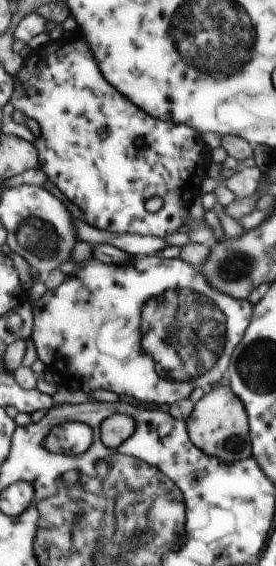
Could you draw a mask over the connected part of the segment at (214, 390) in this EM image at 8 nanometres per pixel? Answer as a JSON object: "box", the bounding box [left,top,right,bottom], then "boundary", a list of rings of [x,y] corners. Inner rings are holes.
{"box":[185,385,252,463],"boundary":[[[215,385],[195,401],[185,423],[190,441],[208,456],[217,456],[224,463],[234,463],[252,454],[252,440],[246,429],[244,406],[228,386]]]}

